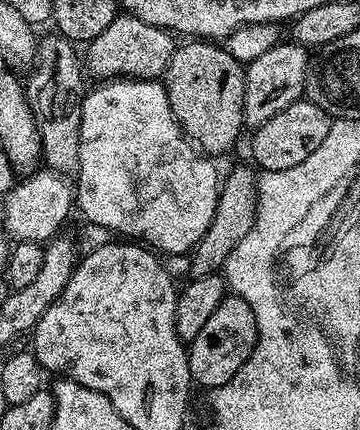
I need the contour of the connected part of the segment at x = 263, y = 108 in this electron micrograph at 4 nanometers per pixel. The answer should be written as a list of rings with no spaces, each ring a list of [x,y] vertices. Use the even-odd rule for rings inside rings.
[[[279,42],[267,54],[259,54],[245,69],[245,94],[243,96],[243,118],[245,128],[252,130],[263,126],[267,118],[275,118],[279,110],[287,110],[305,94],[305,79],[311,63],[310,53],[305,45],[296,42]]]

